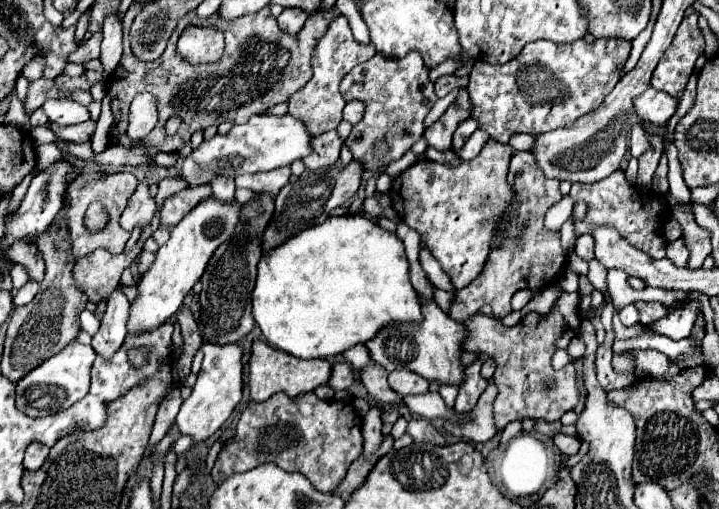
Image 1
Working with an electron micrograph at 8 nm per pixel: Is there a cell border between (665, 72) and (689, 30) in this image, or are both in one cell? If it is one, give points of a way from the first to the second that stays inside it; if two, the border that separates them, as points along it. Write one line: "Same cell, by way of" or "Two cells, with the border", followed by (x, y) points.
Same cell, by way of (677, 53)

